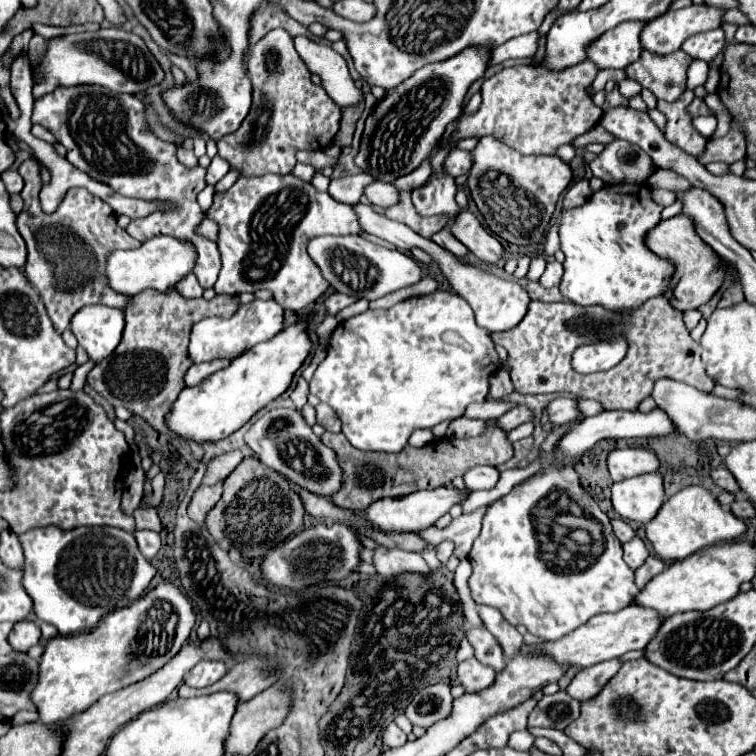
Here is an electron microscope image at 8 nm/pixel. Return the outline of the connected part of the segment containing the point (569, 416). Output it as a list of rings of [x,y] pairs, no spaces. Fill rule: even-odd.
[[[561,396],[555,398],[547,404],[547,414],[549,414],[549,422],[559,426],[559,424],[567,424],[571,420],[577,418],[585,418],[579,410],[577,410],[577,400],[569,398],[569,396]]]

